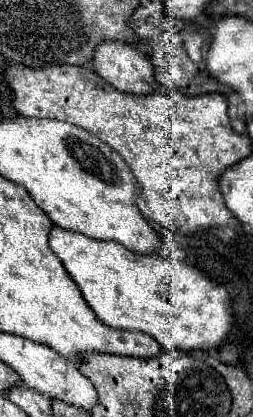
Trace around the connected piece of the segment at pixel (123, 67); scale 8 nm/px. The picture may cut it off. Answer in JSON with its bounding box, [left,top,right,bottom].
[91,40,159,94]

